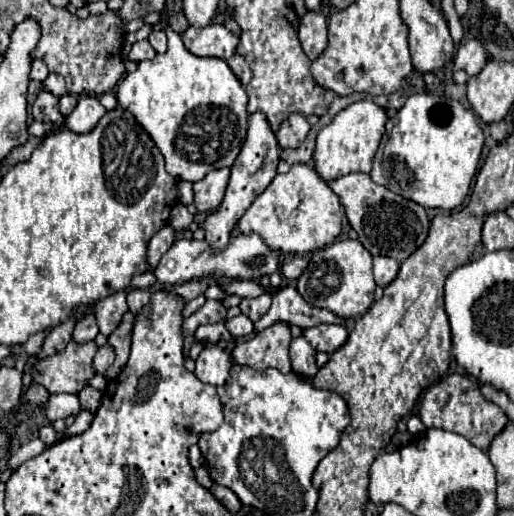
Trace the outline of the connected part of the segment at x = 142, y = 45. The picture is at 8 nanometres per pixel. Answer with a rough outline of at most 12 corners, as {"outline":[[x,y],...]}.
{"outline":[[147,41],[133,43],[129,59],[139,63],[157,53]]}

